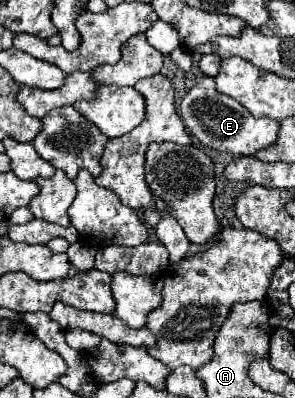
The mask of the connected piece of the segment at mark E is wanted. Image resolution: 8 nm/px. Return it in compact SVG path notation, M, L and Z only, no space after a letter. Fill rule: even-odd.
M197 76L193 88L185 94L179 108L189 134L195 136L203 146L219 152L229 152L233 156L253 156L277 140L279 122L263 116L251 116L251 112L247 112L247 108L243 108L237 100L217 92L215 78L211 76Z

